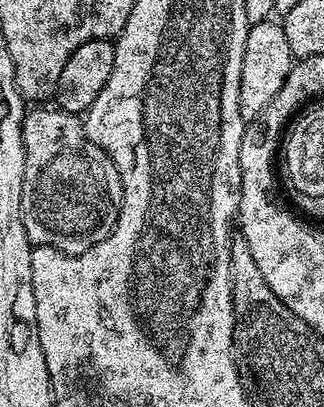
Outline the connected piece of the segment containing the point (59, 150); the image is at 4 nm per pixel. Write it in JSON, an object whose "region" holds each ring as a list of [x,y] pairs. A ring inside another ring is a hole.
{"region":[[[36,106],[33,110],[24,113],[24,153],[26,154],[26,174],[22,182],[22,226],[26,226],[26,234],[30,238],[30,242],[34,246],[50,246],[57,248],[66,256],[80,256],[86,250],[90,250],[94,246],[98,246],[98,242],[102,242],[114,230],[114,226],[118,222],[118,214],[122,206],[122,182],[118,170],[114,166],[114,162],[108,157],[92,139],[88,136],[88,131],[84,129],[84,121],[79,115],[63,110],[55,110],[44,108],[48,106]]]}

